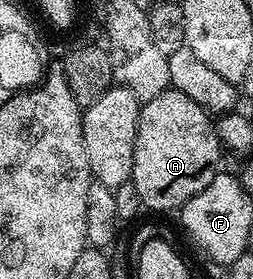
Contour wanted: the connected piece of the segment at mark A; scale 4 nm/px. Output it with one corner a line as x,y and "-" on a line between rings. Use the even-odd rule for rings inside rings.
174,89
163,90
158,96
143,103
140,108
140,119
136,129
134,140
134,168
132,169
132,183
138,188
140,205
148,210
172,210
179,211
185,202
210,184
214,176
221,169
220,154
222,155
222,143
216,135
216,123
190,96
182,96
182,92

